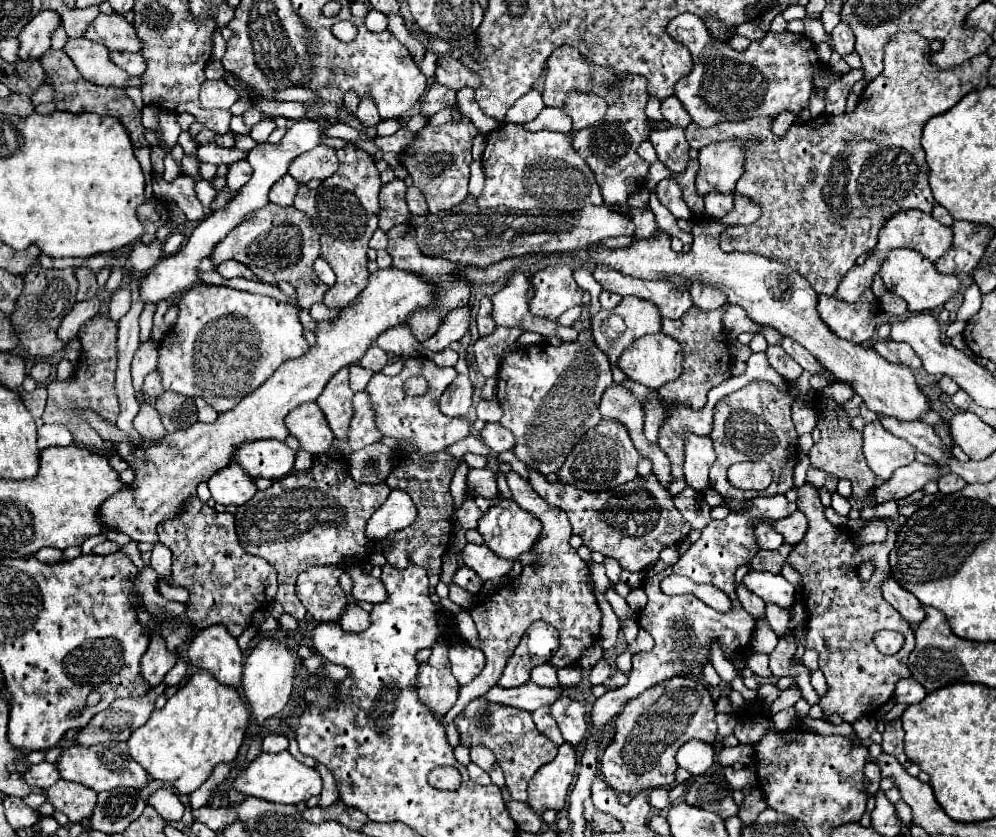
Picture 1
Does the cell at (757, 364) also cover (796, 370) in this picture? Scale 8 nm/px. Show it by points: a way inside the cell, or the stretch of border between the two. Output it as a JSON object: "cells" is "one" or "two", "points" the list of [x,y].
{"cells":"two","points":[[765,352],[766,357],[770,362],[770,365],[783,377],[783,380],[787,382]]}

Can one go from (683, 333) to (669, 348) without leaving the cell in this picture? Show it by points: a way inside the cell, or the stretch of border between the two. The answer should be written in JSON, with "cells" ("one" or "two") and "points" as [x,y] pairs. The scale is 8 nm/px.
{"cells":"two","points":[[658,390],[681,375],[684,362],[684,352],[681,343],[661,332]]}

